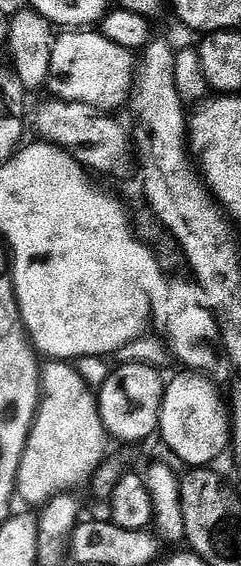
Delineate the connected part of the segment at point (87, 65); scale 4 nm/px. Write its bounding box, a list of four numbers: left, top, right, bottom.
[48,29,136,113]

